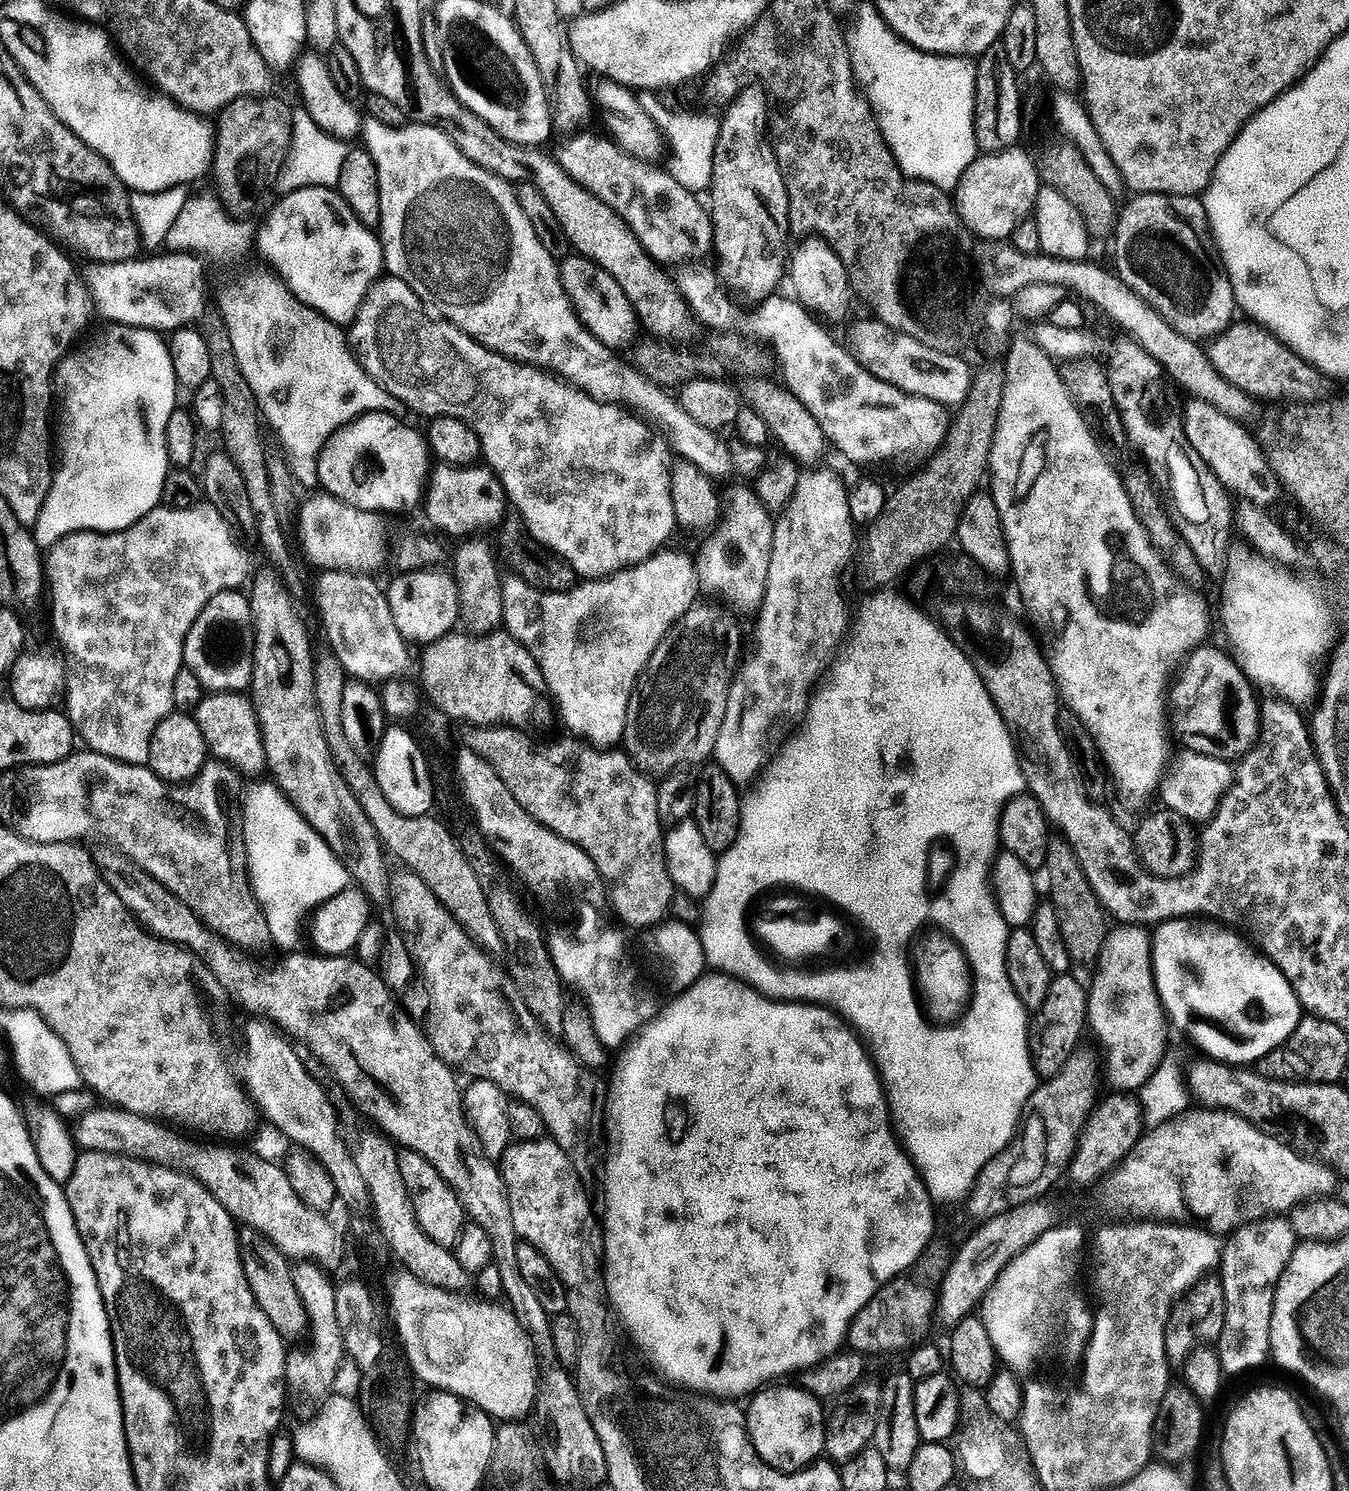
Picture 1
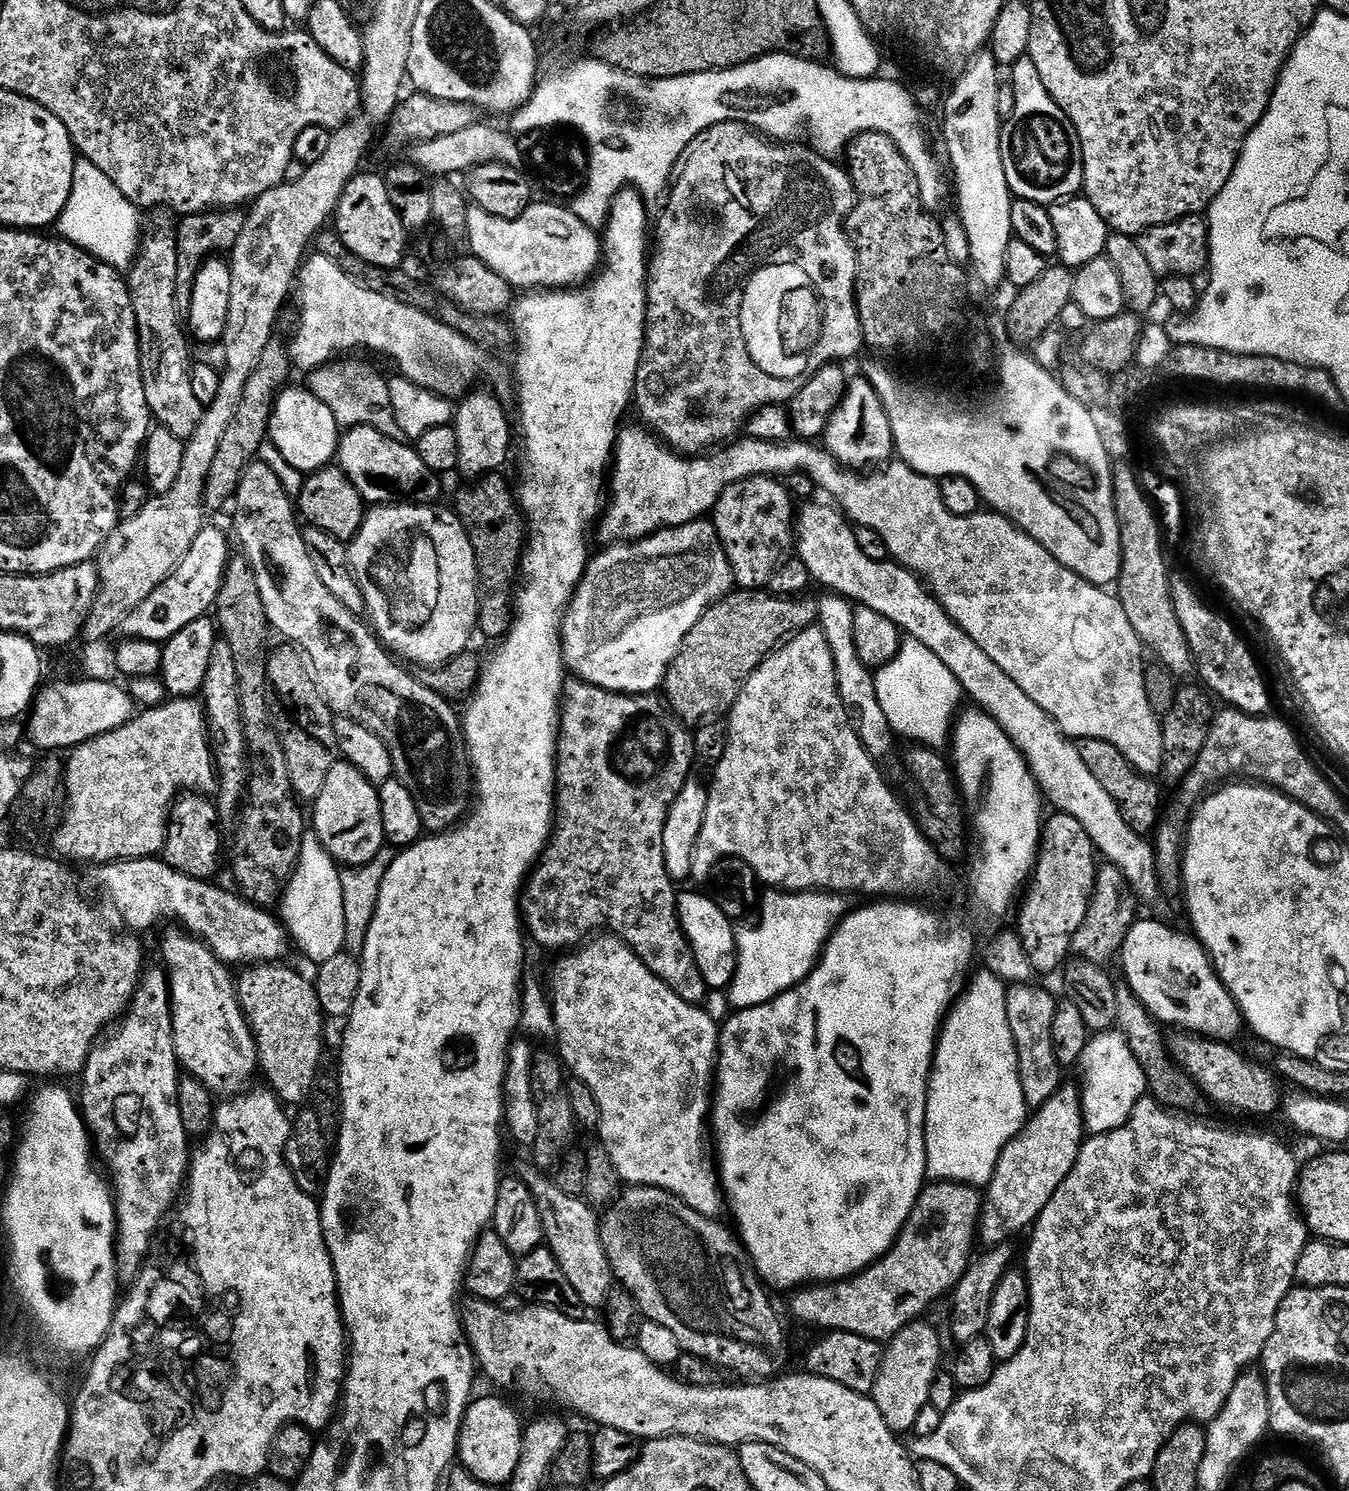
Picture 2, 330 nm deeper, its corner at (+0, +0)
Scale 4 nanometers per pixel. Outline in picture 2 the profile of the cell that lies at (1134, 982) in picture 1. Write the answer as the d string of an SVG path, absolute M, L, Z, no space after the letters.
M1065 1083L1041 1108L1028 1117L1023 1130L1005 1146L992 1179L986 1185L978 1236L995 1246L1013 1238L1023 1228L1031 1229L1060 1183L1070 1174L1086 1139L1081 1089Z

